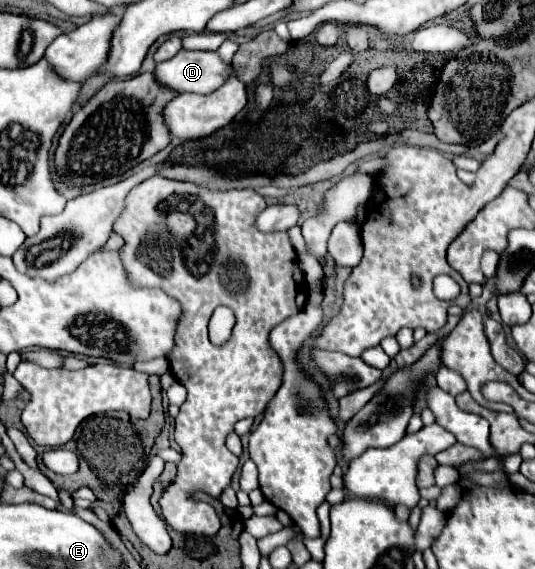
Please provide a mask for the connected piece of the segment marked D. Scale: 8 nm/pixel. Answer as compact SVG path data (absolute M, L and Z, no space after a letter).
M180 51L154 69L156 81L178 93L214 91L230 73L234 71L212 51Z

